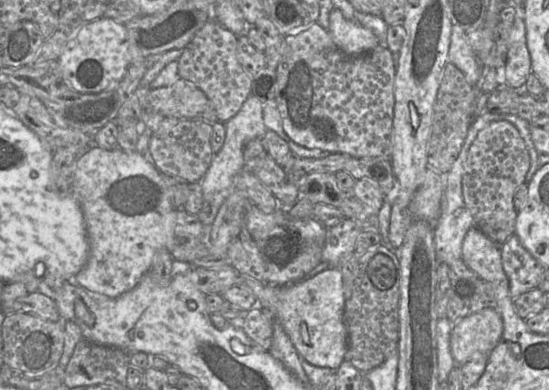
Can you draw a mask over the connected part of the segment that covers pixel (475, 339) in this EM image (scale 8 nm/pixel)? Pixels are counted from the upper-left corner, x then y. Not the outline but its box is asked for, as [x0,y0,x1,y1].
[451,306,503,366]

